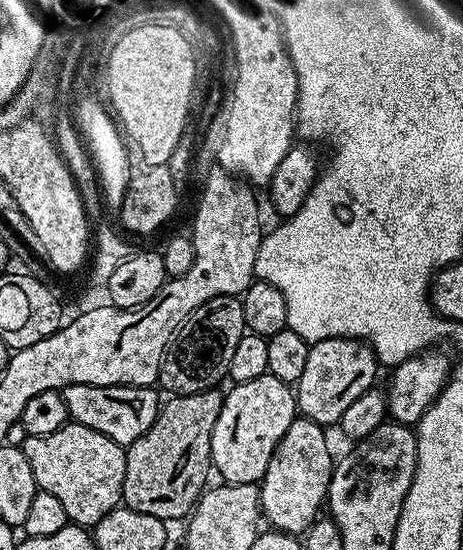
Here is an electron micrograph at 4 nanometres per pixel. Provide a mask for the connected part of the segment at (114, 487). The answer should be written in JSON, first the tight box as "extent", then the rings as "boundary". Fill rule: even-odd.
{"extent":[23,420,126,528],"boundary":[[[70,420],[63,428],[47,436],[28,436],[23,449],[27,456],[27,464],[31,464],[31,472],[35,472],[38,487],[51,492],[51,496],[59,499],[59,504],[63,504],[70,523],[92,528],[99,520],[103,520],[103,516],[107,516],[122,505],[126,447],[103,436],[103,432],[95,432],[95,428],[87,428],[83,424]]]}

